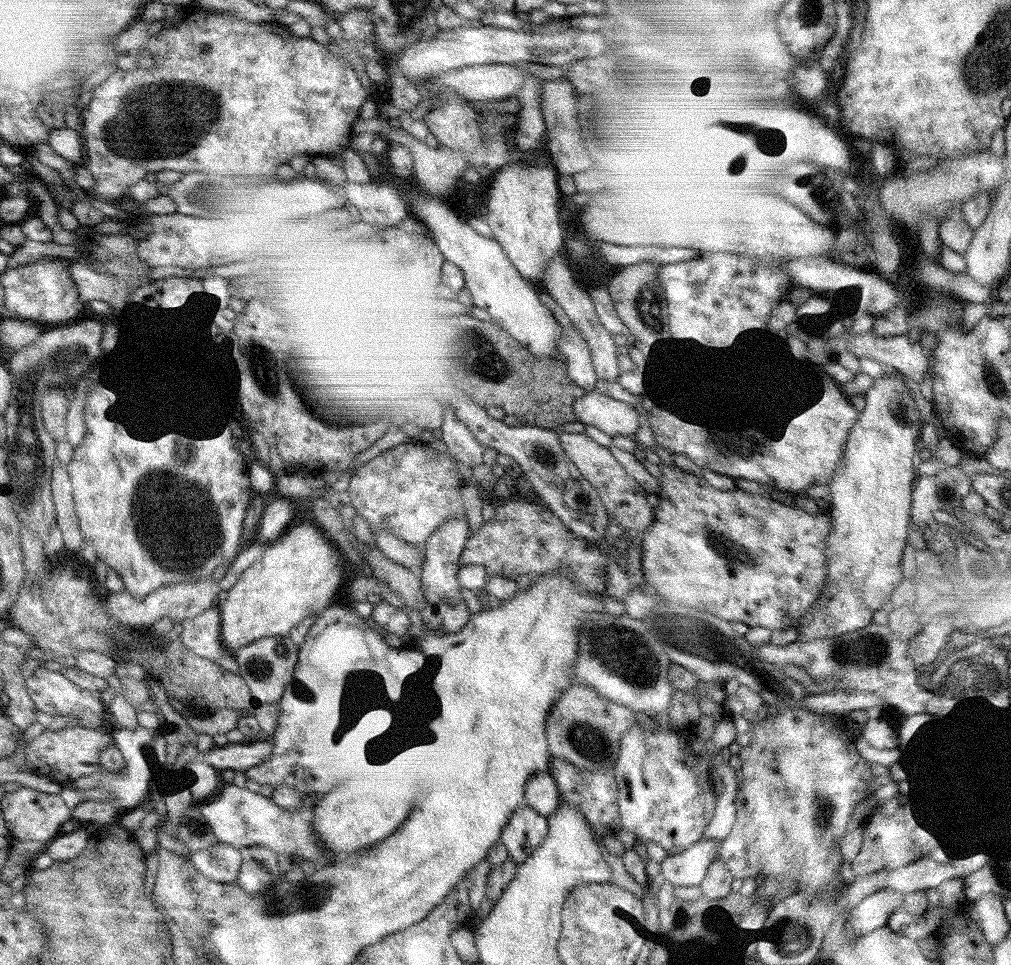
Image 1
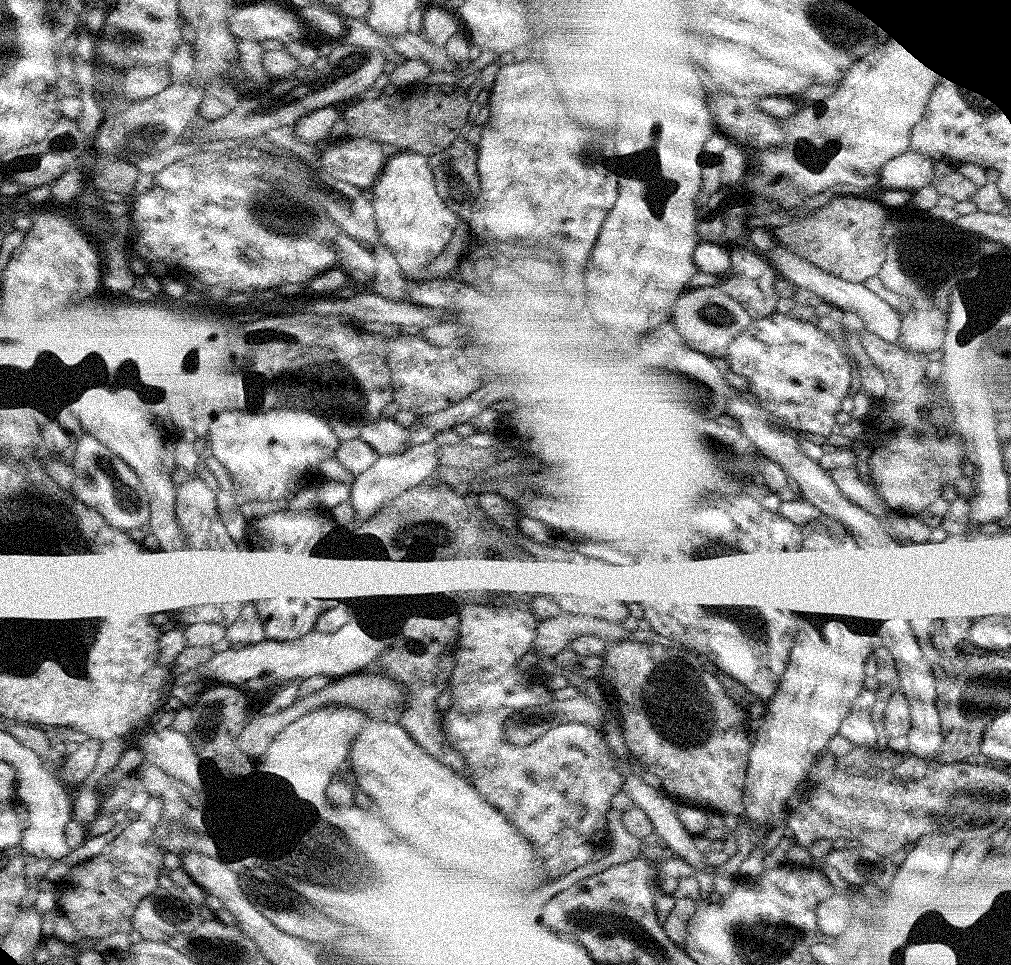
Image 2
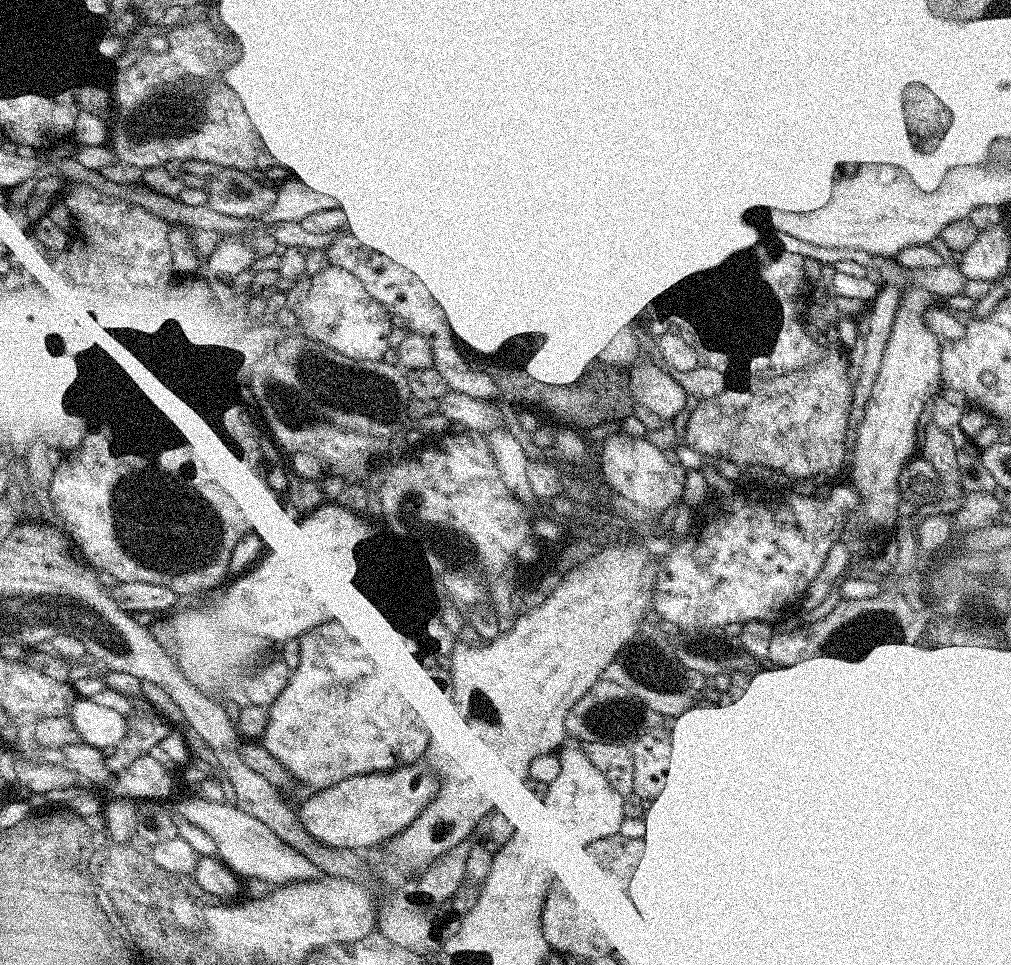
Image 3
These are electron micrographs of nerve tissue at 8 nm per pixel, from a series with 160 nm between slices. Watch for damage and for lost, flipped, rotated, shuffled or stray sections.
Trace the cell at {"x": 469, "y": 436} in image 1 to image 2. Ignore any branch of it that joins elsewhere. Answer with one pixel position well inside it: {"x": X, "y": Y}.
{"x": 389, "y": 477}

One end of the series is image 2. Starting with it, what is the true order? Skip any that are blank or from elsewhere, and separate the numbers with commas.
2, 1, 3

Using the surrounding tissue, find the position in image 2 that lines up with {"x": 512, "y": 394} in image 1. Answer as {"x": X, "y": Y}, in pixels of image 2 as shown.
{"x": 466, "y": 523}

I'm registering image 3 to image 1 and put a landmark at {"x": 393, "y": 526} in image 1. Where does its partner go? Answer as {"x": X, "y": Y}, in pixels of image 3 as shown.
{"x": 428, "y": 533}

